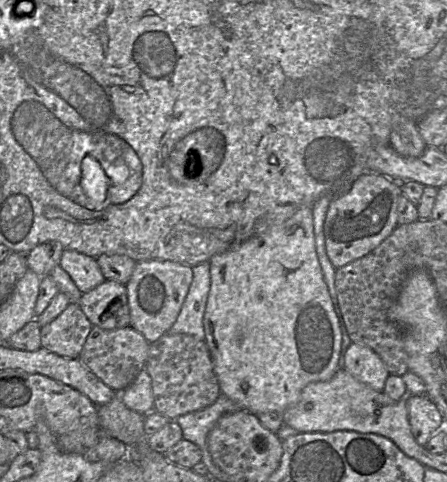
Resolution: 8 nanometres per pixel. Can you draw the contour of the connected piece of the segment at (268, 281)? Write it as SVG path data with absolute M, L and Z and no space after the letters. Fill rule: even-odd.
M304 207L299 209L291 218L282 224L273 226L264 233L255 233L239 246L214 255L210 260L211 288L204 313L205 342L208 346L214 372L217 376L221 393L237 403L241 410L252 414L276 412L283 414L295 405L304 387L311 382L330 380L340 367L340 353L342 345L342 331L337 314L334 310L328 286L325 282L322 268L316 253L313 209Z

